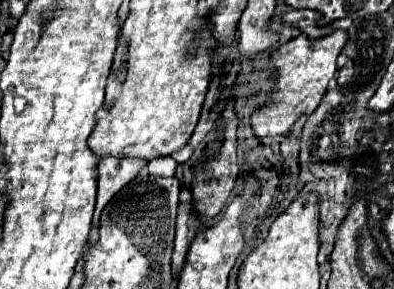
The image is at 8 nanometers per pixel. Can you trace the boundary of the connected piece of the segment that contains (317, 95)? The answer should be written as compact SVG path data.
M336 29L334 33L320 37L316 41L310 41L304 33L298 35L296 39L290 39L288 43L284 43L274 55L274 65L278 71L276 77L276 87L274 87L274 95L272 95L272 103L262 111L262 113L254 113L252 115L252 127L254 127L254 135L258 137L270 137L270 135L288 135L292 125L296 123L296 119L304 113L314 113L316 107L320 105L328 83L336 77L336 59L340 55L340 51L344 49L348 41L348 35L344 29Z

